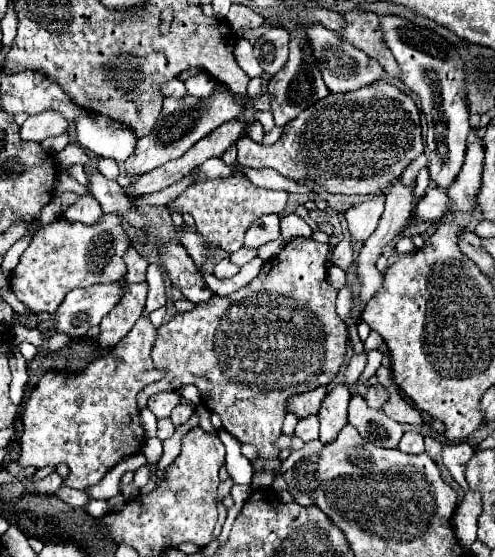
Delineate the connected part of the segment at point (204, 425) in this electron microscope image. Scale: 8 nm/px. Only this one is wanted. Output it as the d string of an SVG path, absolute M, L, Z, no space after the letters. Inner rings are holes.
M199 404L196 407L196 413L199 416L199 426L202 429L205 429L205 431L209 433L218 433L218 431L212 427L210 421L211 412L205 407L204 404Z

